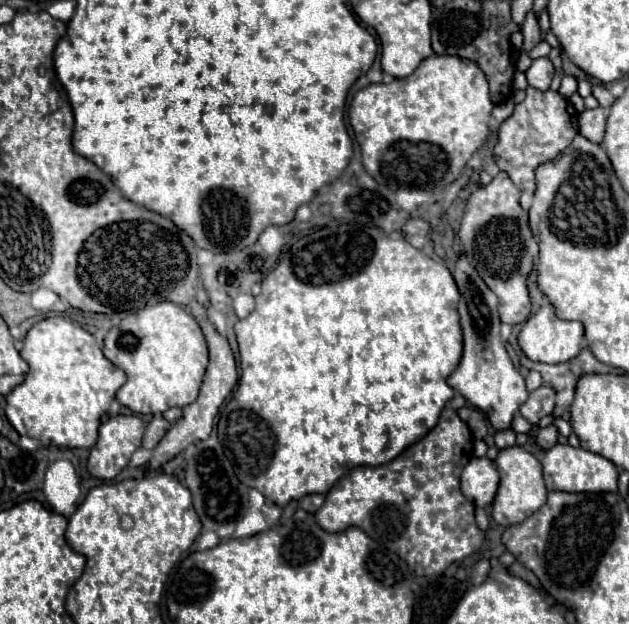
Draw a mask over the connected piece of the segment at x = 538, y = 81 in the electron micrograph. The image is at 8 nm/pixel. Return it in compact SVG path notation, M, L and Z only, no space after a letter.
M537 58L537 60L533 60L531 68L529 68L525 74L527 74L529 86L545 92L545 90L549 90L549 86L551 86L554 72L554 66L551 64L549 58Z

